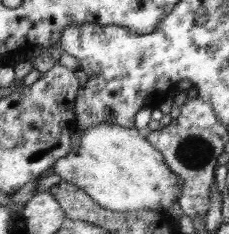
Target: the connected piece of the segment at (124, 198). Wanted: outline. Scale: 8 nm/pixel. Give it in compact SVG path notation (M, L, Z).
M98 123L78 132L78 150L70 150L53 165L55 174L84 189L102 209L116 214L150 210L170 215L172 202L181 194L177 177L160 153L136 128Z

